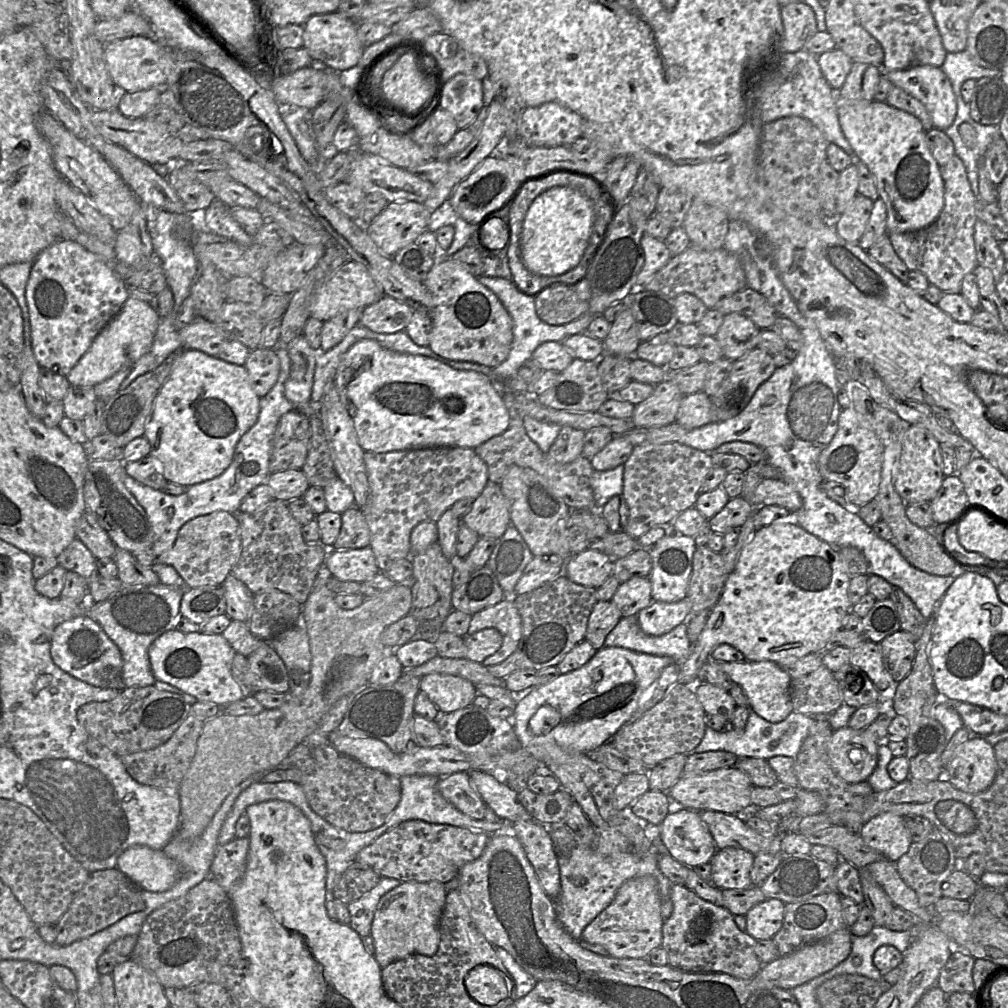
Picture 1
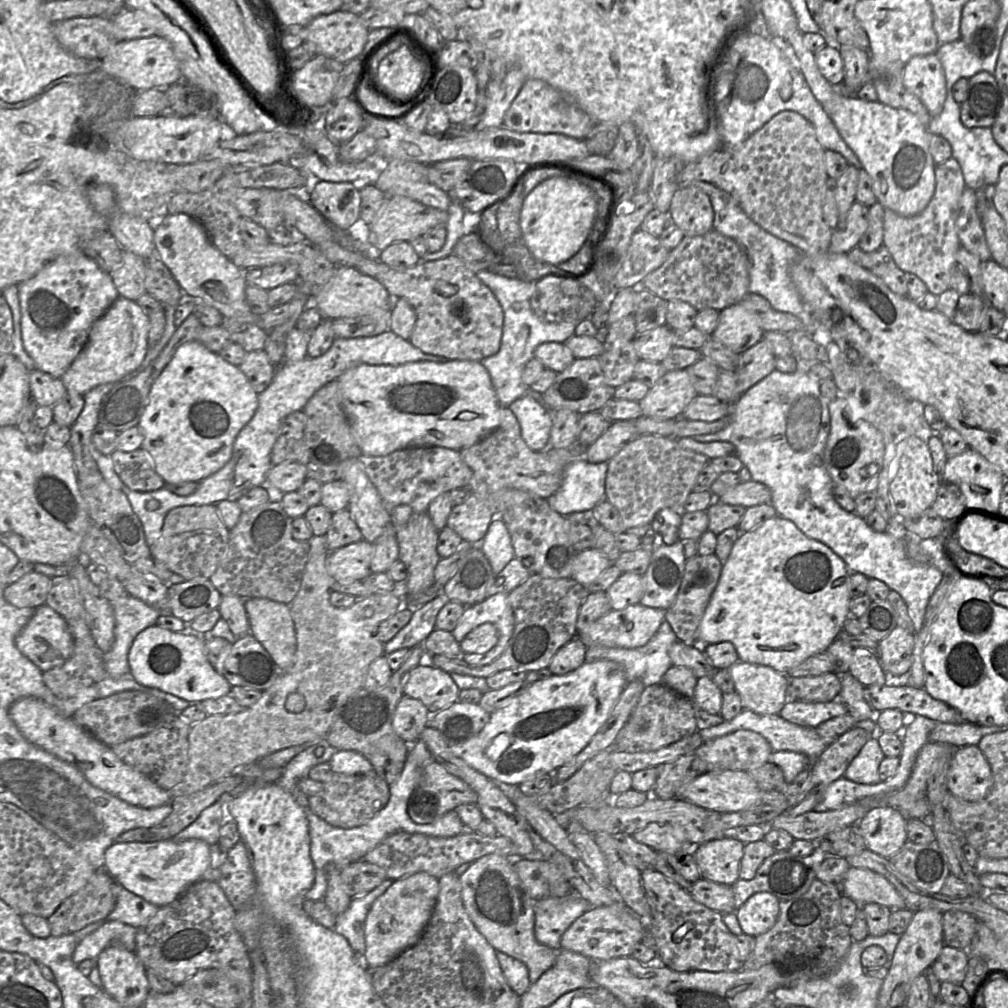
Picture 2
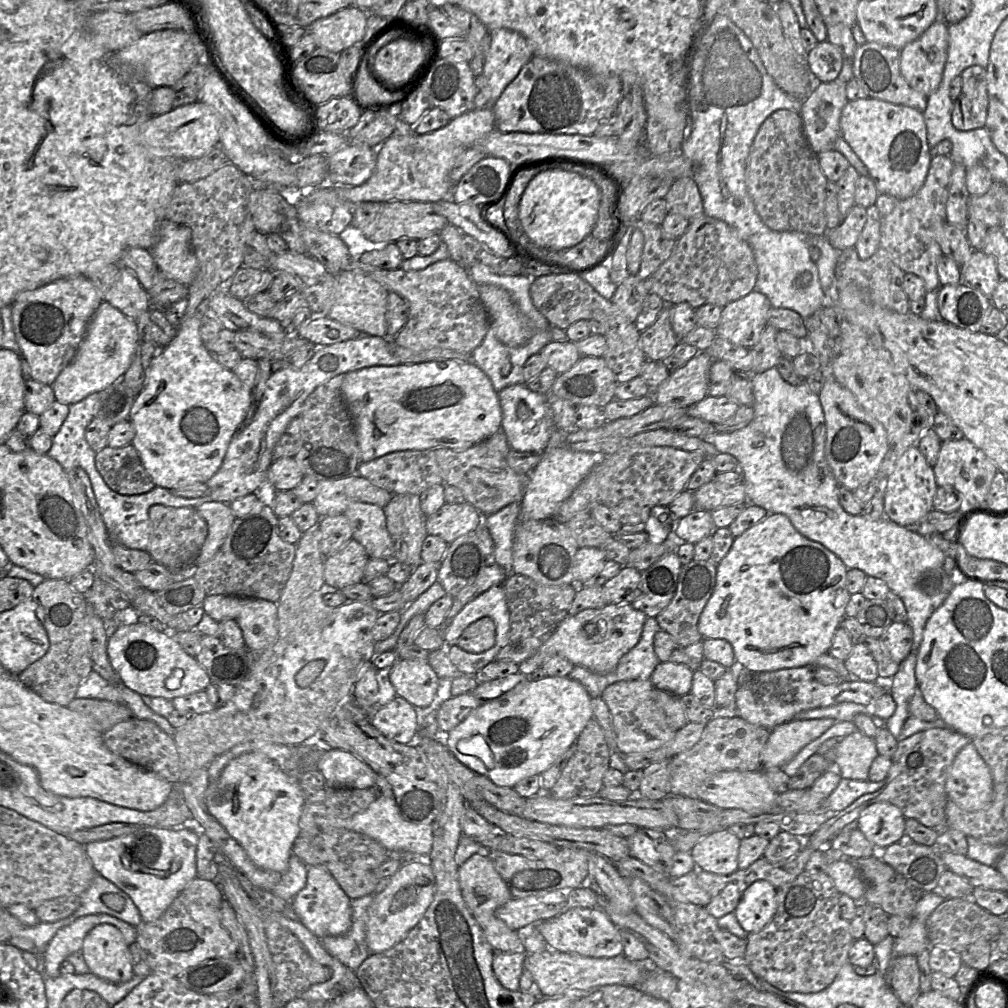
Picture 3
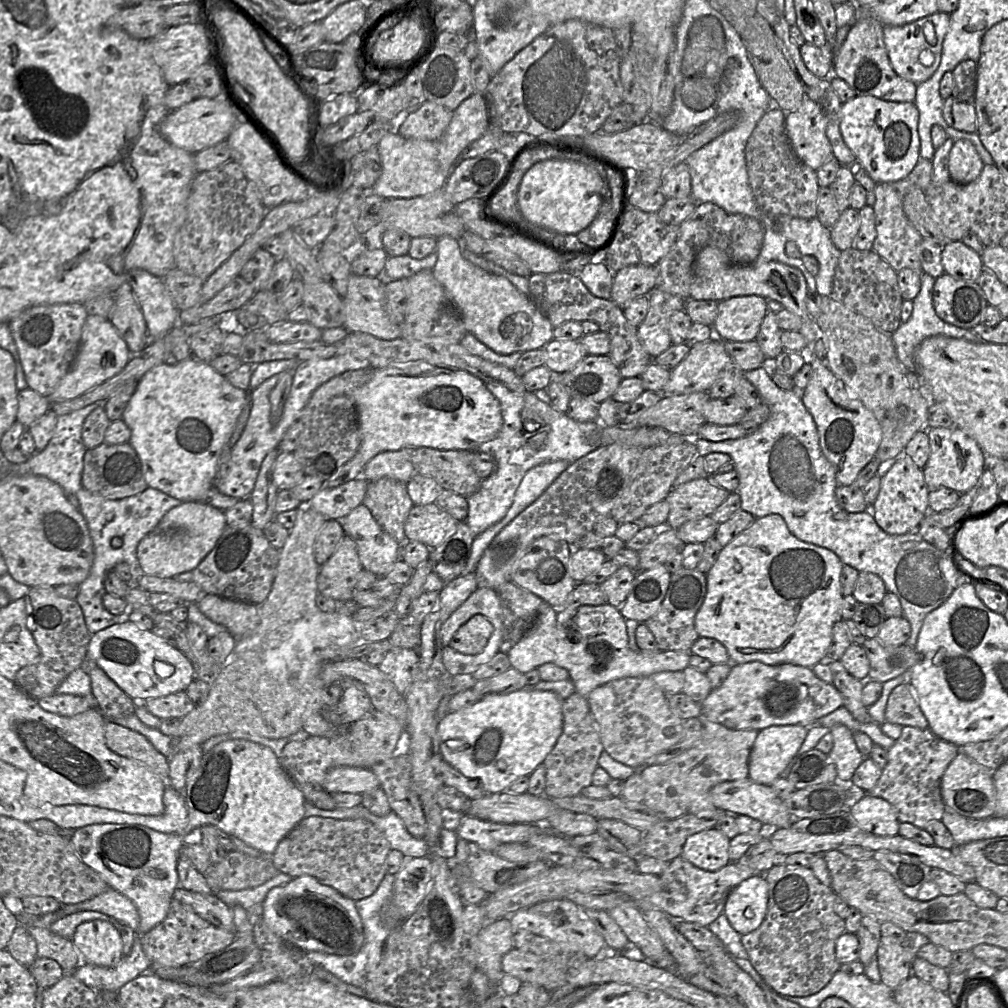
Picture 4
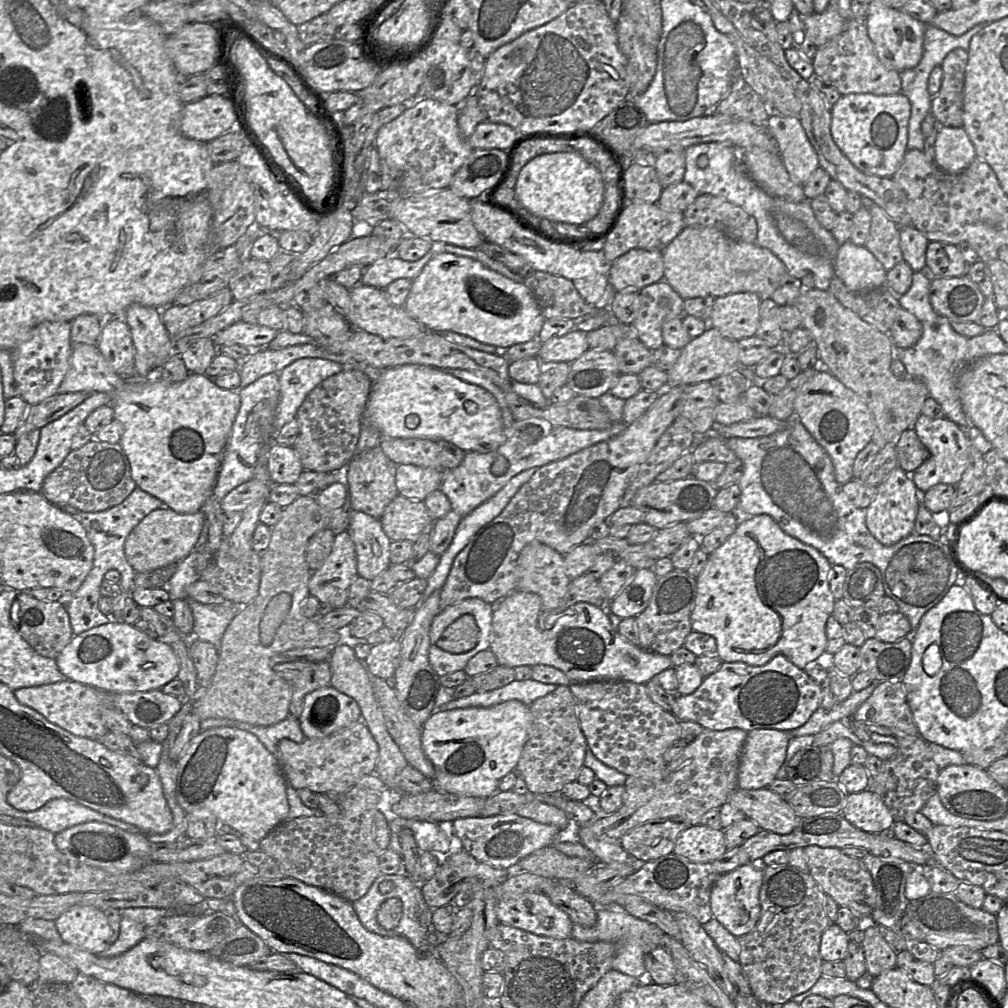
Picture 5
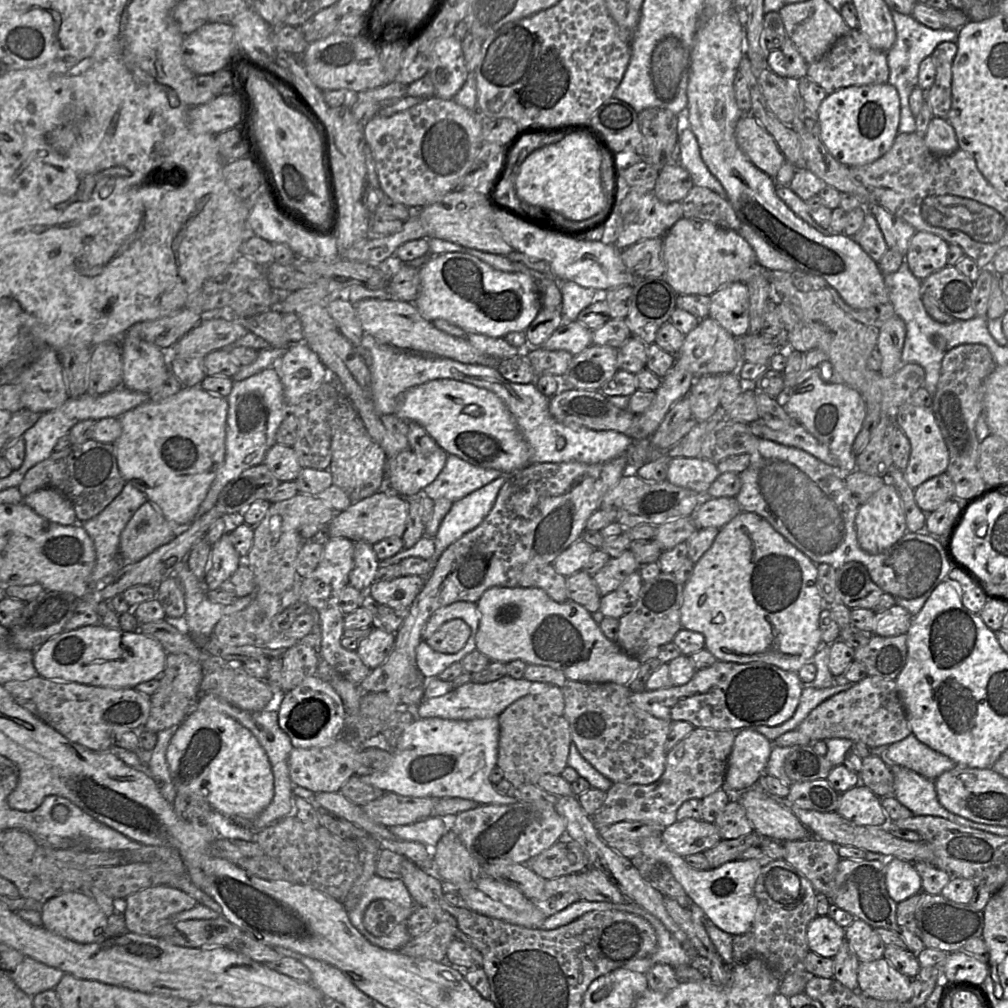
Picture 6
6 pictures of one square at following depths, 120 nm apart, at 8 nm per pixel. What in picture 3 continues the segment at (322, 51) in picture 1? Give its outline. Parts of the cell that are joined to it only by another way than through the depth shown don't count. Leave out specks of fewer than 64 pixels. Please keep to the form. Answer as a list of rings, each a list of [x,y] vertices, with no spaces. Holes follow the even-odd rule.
[[[350,5],[327,17],[316,20],[306,29],[308,32],[314,34],[318,46],[332,52],[340,53],[355,43],[361,43],[360,47],[364,44],[365,41],[362,40],[365,35],[367,18],[368,11]]]

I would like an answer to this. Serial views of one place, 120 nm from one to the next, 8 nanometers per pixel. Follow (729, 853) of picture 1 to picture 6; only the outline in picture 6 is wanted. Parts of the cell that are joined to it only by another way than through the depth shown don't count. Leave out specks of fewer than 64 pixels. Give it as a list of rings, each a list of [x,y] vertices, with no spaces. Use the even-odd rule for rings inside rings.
[[[694,818],[677,820],[665,827],[662,839],[672,851],[682,857],[704,853],[722,840],[714,823]]]

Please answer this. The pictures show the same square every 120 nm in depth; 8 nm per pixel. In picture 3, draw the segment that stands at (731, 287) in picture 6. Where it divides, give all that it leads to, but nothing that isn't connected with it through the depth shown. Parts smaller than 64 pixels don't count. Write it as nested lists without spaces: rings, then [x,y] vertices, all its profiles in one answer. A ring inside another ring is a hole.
[[[752,291],[722,307],[716,335],[729,342],[752,348],[767,325],[772,305],[766,295]]]

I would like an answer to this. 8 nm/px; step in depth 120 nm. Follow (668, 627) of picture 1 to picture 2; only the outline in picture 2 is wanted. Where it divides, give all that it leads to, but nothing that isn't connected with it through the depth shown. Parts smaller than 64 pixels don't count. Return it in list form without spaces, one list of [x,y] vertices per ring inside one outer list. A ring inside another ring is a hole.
[[[633,604],[622,610],[610,610],[604,616],[587,626],[582,632],[577,632],[579,638],[587,647],[604,646],[609,648],[635,649],[644,646],[654,636],[661,623],[665,620],[666,610]]]

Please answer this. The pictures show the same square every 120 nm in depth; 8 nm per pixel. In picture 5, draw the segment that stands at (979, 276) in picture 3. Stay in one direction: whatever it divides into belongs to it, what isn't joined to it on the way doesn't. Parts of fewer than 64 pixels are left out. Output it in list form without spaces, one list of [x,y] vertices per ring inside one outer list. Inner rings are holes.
[[[929,241],[925,270],[931,278],[965,276],[969,266],[956,245]]]

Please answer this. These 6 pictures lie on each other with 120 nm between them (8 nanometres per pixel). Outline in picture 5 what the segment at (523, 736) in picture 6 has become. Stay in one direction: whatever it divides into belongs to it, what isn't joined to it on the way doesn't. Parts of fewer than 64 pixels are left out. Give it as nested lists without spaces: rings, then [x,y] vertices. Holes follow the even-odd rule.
[[[569,685],[558,686],[553,692],[534,700],[529,709],[533,717],[532,728],[515,772],[525,780],[529,793],[560,793],[565,784],[577,780],[588,749],[577,717],[575,697]]]

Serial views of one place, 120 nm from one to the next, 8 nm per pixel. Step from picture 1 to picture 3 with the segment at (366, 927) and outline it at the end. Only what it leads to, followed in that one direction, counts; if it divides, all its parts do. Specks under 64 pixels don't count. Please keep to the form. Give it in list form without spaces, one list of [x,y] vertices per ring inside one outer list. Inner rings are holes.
[[[390,878],[379,880],[375,890],[364,897],[351,900],[352,923],[349,931],[341,936],[327,936],[322,939],[326,951],[354,973],[371,954],[366,942],[366,924],[368,907],[375,896],[390,883]]]

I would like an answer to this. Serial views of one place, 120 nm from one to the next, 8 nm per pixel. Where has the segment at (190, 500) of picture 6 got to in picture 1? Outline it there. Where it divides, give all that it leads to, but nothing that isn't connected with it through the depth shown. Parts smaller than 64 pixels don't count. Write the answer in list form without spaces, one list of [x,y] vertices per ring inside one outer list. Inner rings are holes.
[[[130,295],[119,313],[99,332],[88,351],[67,375],[70,386],[94,387],[121,369],[131,368],[150,350],[160,320],[154,307]],[[184,349],[152,404],[144,435],[151,445],[149,456],[155,459],[168,482],[192,486],[221,475],[231,464],[240,438],[256,423],[260,397],[255,393],[243,365],[226,362],[200,350]]]

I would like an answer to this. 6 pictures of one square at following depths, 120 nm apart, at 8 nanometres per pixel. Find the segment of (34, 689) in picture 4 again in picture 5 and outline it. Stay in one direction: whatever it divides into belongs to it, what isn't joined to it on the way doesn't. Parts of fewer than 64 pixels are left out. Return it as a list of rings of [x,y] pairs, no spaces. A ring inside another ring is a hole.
[[[27,592],[17,594],[11,606],[10,620],[21,637],[37,653],[54,660],[74,636],[68,612],[63,604],[38,600]]]

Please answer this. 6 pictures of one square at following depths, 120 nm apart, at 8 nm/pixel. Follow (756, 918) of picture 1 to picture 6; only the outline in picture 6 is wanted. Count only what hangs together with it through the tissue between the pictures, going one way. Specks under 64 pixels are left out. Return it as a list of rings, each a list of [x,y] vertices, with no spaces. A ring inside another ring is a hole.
[[[662,835],[644,838],[641,841],[641,851],[644,858],[657,859],[670,868],[685,892],[701,908],[706,916],[705,919],[732,936],[743,935],[751,931],[758,909],[755,884],[764,861],[738,859],[707,871],[694,869],[685,862],[684,857],[676,854],[664,843]]]

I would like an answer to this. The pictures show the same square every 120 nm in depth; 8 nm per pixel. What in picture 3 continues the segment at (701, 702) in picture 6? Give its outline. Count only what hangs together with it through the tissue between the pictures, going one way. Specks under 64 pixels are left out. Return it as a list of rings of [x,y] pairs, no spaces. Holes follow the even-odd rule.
[[[811,667],[750,673],[744,671],[735,694],[735,715],[750,724],[773,729],[793,720],[801,711],[829,707],[843,702],[861,704],[866,707],[884,693],[889,693],[886,685],[861,680],[823,685],[814,679]]]

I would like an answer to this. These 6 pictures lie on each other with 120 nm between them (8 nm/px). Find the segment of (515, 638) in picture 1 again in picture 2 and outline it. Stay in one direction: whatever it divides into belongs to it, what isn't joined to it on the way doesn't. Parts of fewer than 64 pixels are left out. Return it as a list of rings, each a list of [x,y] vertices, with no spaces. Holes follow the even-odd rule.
[[[497,593],[477,604],[466,606],[452,634],[460,643],[469,632],[484,623],[496,626],[499,641],[494,648],[483,654],[462,653],[461,659],[472,666],[484,666],[493,662],[507,648],[514,632],[514,613],[508,594]]]

